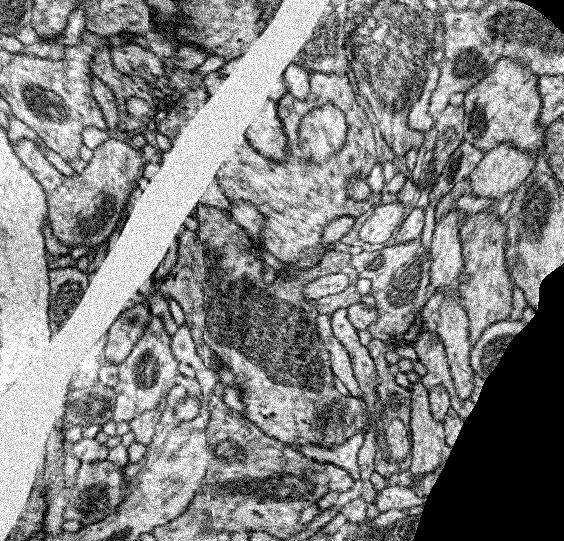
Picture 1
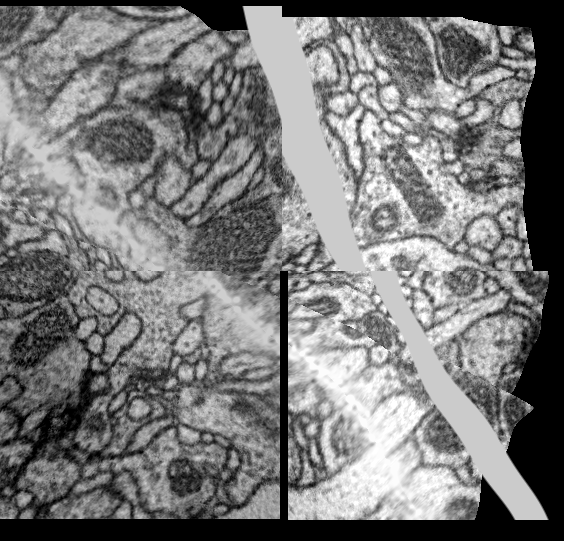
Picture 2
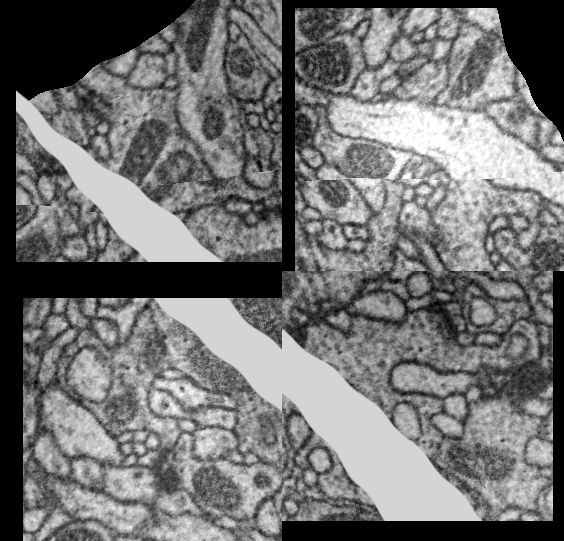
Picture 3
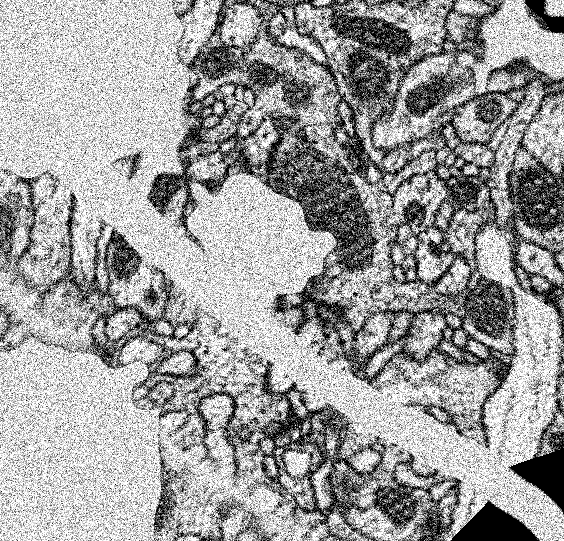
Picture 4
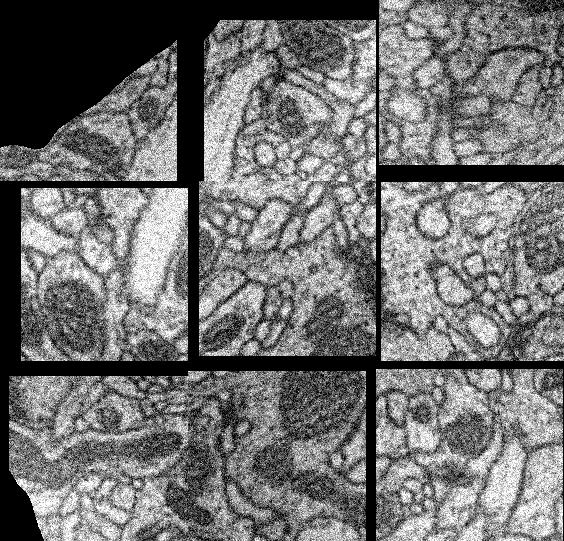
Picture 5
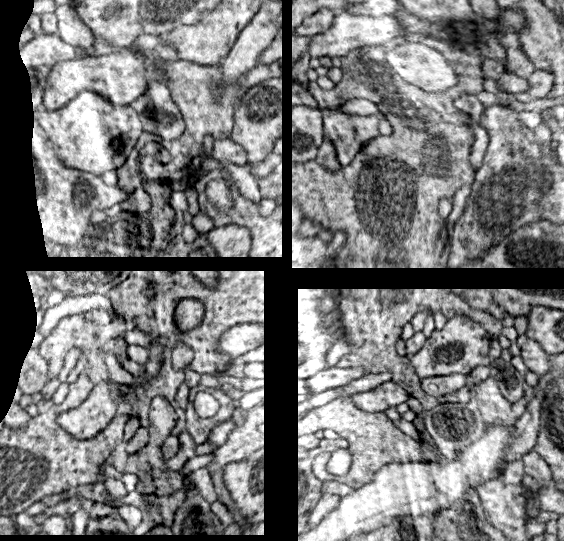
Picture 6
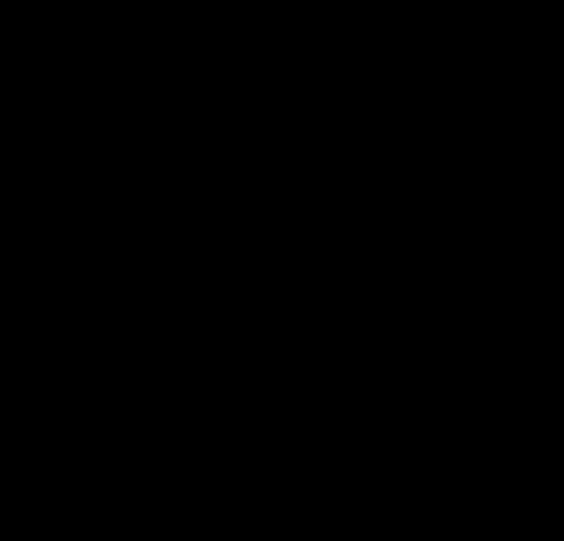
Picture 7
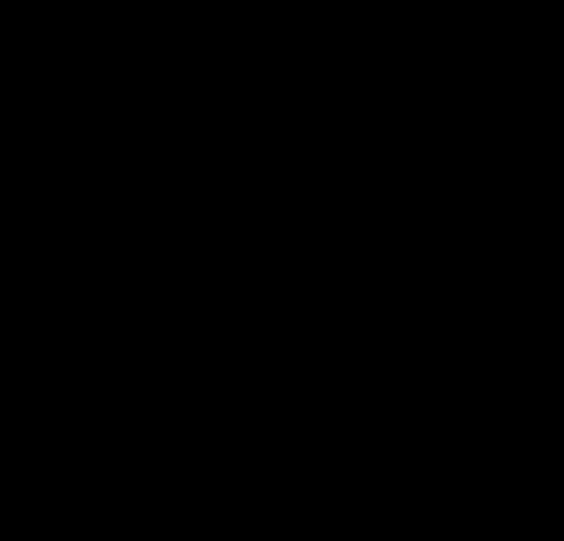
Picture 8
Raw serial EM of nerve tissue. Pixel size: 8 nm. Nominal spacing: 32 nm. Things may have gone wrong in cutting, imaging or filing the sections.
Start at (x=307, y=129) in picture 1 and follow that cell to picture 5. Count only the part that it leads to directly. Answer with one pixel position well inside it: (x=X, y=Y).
(x=481, y=226)

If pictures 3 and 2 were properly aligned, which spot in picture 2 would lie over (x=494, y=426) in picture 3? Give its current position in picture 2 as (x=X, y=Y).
(x=60, y=364)

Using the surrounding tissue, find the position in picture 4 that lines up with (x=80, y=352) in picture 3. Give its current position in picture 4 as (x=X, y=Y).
(x=254, y=8)

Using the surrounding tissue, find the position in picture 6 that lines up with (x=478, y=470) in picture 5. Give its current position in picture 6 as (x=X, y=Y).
(x=264, y=68)

